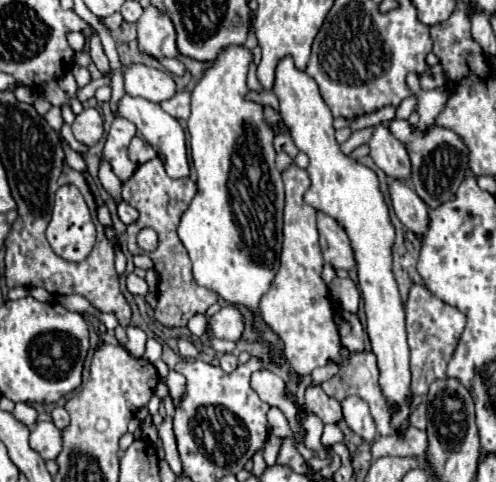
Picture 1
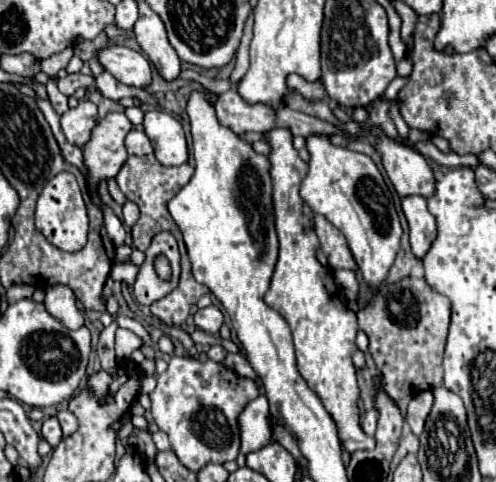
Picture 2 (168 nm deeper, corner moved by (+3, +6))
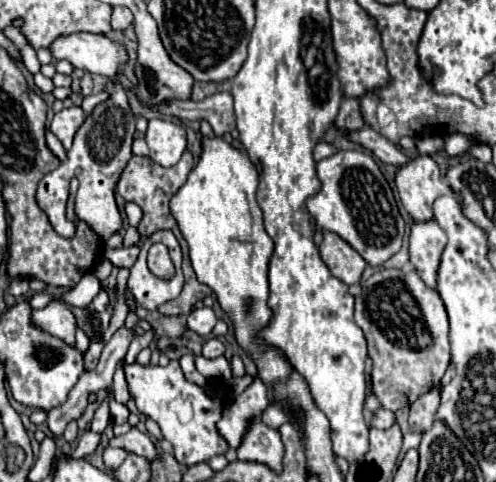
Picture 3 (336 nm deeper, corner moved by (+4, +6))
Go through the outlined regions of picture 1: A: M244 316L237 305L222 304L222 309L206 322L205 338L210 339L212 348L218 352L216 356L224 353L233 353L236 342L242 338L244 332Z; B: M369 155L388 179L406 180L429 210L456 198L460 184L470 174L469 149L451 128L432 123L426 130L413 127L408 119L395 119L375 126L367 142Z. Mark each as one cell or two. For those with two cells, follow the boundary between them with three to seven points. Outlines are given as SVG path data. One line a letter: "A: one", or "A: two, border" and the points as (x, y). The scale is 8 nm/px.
A: two, border (209, 320), (209, 327), (215, 335), (235, 343)
B: two, border (389, 125), (388, 130), (407, 151), (410, 171), (406, 180)

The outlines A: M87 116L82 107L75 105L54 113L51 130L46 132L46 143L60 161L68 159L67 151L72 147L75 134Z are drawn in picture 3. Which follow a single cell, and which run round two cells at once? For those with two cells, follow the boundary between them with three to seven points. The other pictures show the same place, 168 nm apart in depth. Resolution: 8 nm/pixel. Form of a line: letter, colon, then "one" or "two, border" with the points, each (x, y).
A: two, border (51, 130), (59, 141), (66, 151)

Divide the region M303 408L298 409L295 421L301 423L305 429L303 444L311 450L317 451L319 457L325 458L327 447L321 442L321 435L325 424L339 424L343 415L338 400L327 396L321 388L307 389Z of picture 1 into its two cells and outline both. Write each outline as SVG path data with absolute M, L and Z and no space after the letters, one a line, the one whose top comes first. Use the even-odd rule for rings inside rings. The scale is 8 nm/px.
M321 388L307 389L303 408L298 409L295 421L301 421L306 414L312 413L325 424L339 424L343 415L338 400L327 396Z
M312 413L306 414L300 423L301 427L305 429L305 441L303 444L305 444L307 448L317 451L319 457L325 458L328 454L328 449L324 447L321 442L321 435L325 426L324 423Z

